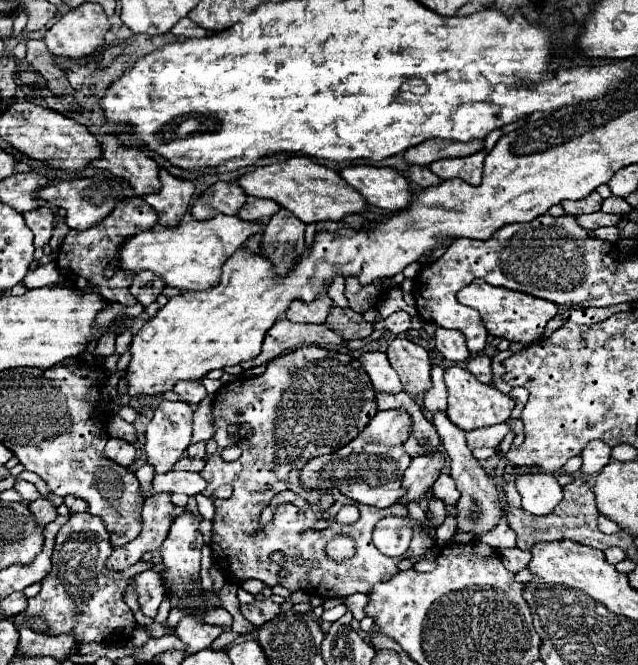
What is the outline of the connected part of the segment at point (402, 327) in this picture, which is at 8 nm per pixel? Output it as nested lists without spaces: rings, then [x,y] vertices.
[[[396,311],[396,313],[392,313],[390,317],[386,317],[386,319],[380,319],[378,323],[374,323],[374,327],[376,329],[386,329],[386,331],[390,331],[392,335],[402,335],[402,333],[406,333],[408,329],[410,329],[410,315],[406,313],[406,311]]]

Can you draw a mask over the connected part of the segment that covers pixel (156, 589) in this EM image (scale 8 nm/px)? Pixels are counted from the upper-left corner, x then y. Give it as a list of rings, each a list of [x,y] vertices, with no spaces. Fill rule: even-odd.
[[[154,569],[142,571],[136,577],[132,577],[128,587],[136,589],[140,611],[148,617],[156,617],[156,611],[164,599],[164,585],[160,575]]]

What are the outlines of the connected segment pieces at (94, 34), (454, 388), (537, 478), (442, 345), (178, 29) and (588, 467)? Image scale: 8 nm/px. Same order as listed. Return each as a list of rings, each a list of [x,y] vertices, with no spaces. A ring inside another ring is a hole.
[[[84,3],[62,15],[44,35],[44,43],[50,53],[58,57],[84,57],[94,53],[104,43],[104,33],[110,29],[108,17],[98,3]]]
[[[460,365],[448,367],[444,373],[444,381],[448,387],[448,409],[446,409],[446,413],[448,413],[450,421],[464,431],[504,423],[516,405],[514,399],[510,399],[506,393],[500,393],[496,387],[480,383],[470,371],[466,371]]]
[[[526,473],[516,479],[522,509],[532,515],[546,515],[562,501],[562,487],[550,473]]]
[[[436,325],[434,339],[436,339],[436,349],[444,355],[444,359],[460,363],[460,361],[466,361],[470,357],[464,335],[460,331],[450,331],[446,327]]]
[[[188,17],[180,19],[172,29],[170,29],[172,35],[180,37],[180,39],[188,39],[188,37],[206,37],[206,29],[202,29],[200,25],[192,23]]]
[[[594,439],[594,441],[586,443],[580,457],[582,457],[580,471],[586,475],[592,475],[592,473],[598,473],[610,461],[610,447],[604,441]]]

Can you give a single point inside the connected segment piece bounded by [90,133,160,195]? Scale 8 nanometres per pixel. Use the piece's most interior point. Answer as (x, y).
(131, 163)

